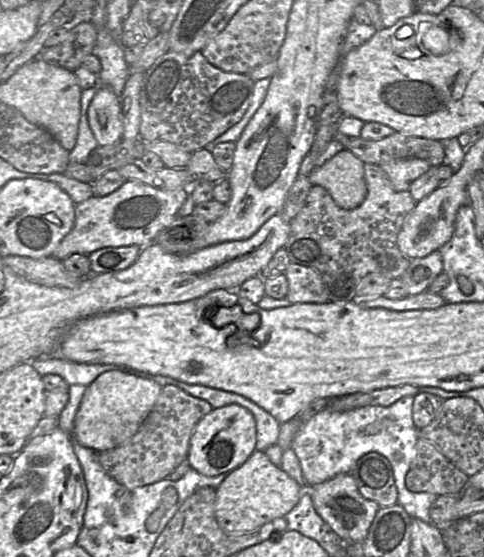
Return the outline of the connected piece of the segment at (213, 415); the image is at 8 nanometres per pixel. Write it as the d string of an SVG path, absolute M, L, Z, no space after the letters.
M238 404L213 408L196 424L190 438L187 462L192 469L207 476L227 473L242 465L256 450L254 415Z

